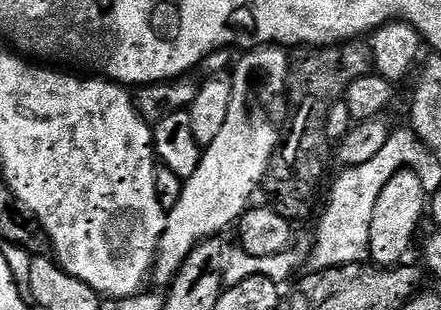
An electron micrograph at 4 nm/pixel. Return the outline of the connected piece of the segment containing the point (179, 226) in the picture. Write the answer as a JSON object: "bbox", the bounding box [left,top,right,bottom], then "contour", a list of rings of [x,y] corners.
{"bbox":[153,45,293,287],"contour":[[[265,45],[262,49],[244,52],[240,56],[243,58],[236,63],[235,73],[230,74],[233,83],[233,99],[229,99],[229,116],[225,119],[225,127],[221,127],[217,139],[213,139],[213,143],[202,150],[197,171],[193,171],[193,175],[184,180],[181,199],[177,199],[177,207],[173,207],[167,214],[165,231],[161,235],[159,254],[155,256],[153,270],[153,281],[163,285],[159,287],[170,286],[175,276],[179,274],[179,268],[193,251],[193,247],[208,239],[218,238],[219,232],[229,228],[230,225],[232,228],[252,204],[251,196],[254,195],[255,188],[258,185],[260,188],[264,184],[269,173],[267,168],[271,165],[271,156],[274,155],[275,148],[277,148],[276,153],[280,148],[281,133],[279,137],[266,107],[263,106],[263,97],[279,97],[282,93],[284,96],[288,92],[293,61],[290,56],[287,58],[287,53],[286,48],[278,45]]]}

